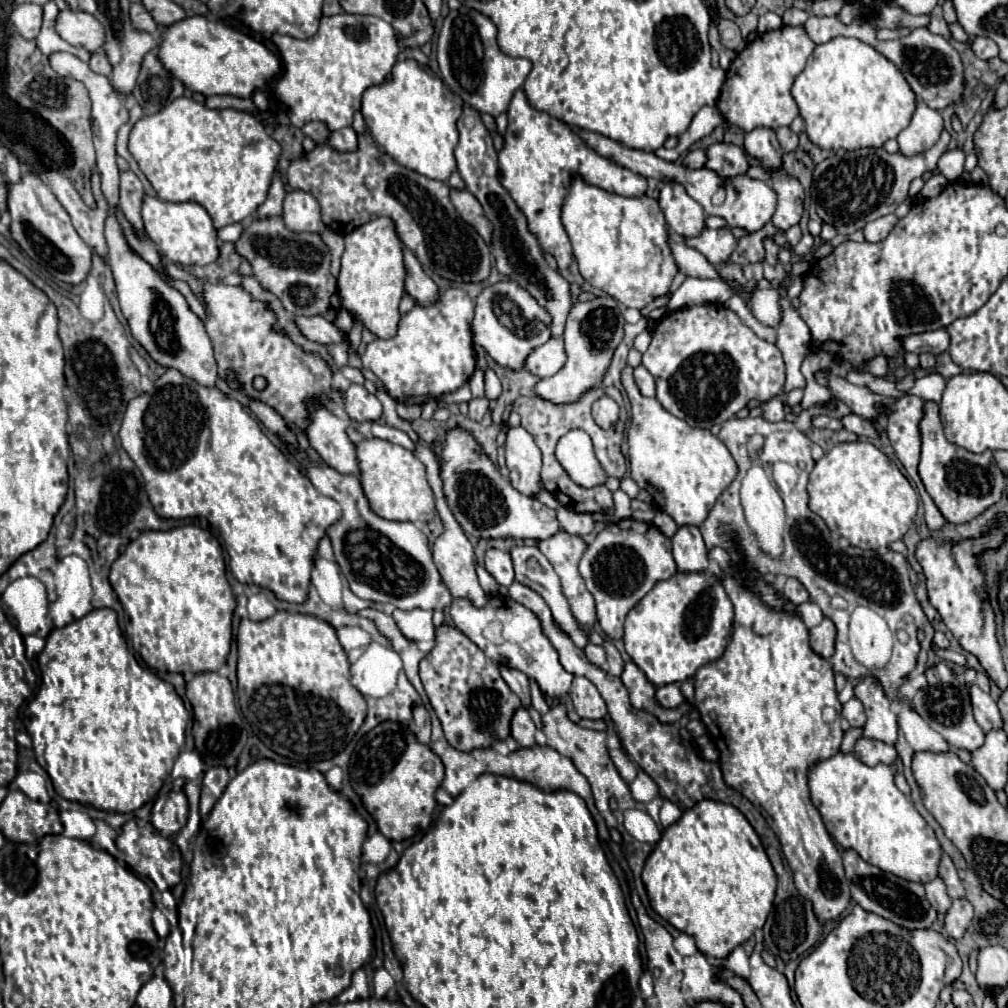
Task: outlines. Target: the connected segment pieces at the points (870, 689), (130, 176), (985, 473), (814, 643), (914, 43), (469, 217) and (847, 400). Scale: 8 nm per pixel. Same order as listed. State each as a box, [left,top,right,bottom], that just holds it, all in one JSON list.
[[855,679,897,745],[119,171,145,237],[919,401,1005,523],[809,619,835,659],[871,27,965,109],[451,187,491,243],[829,375,895,419]]

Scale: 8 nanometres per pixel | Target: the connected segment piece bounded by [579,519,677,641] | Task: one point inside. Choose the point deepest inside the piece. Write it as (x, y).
(620, 567)

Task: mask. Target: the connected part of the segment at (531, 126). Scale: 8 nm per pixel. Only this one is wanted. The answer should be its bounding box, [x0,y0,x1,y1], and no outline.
[499,89,647,271]

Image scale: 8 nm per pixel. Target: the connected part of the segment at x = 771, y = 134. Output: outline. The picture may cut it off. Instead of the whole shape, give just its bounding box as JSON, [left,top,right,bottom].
[745,127,781,173]

